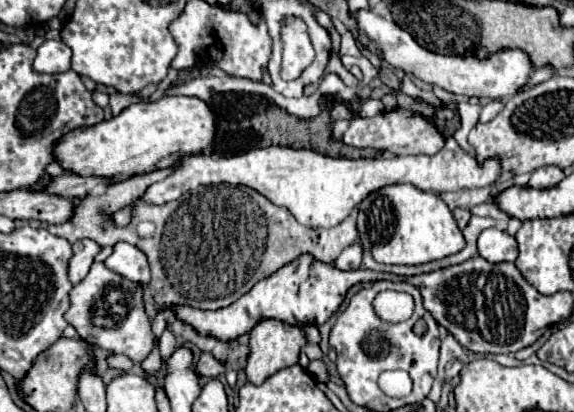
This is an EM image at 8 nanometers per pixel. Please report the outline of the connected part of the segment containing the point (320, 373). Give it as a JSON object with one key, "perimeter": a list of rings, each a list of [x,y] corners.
{"perimeter":[[[313,360],[311,366],[307,368],[317,382],[329,382],[329,368],[325,366],[323,360]]]}

